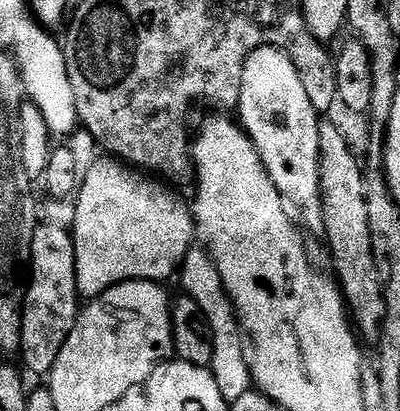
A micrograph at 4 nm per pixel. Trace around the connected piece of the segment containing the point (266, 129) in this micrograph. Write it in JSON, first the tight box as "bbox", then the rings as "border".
{"bbox":[238,46,323,227],"border":[[[275,46],[259,47],[244,60],[240,78],[238,121],[257,148],[284,203],[292,211],[299,210],[309,225],[318,227],[323,216],[323,202],[319,198],[321,118],[310,103],[293,58]]]}

